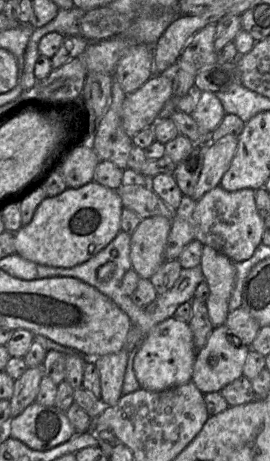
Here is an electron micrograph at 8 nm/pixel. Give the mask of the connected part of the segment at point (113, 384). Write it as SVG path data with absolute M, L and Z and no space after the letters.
M120 350L94 359L100 377L100 400L104 405L114 406L122 396L128 354Z

